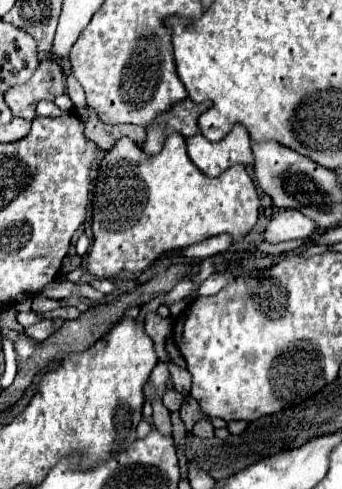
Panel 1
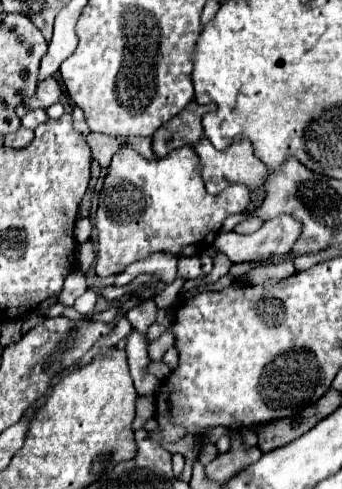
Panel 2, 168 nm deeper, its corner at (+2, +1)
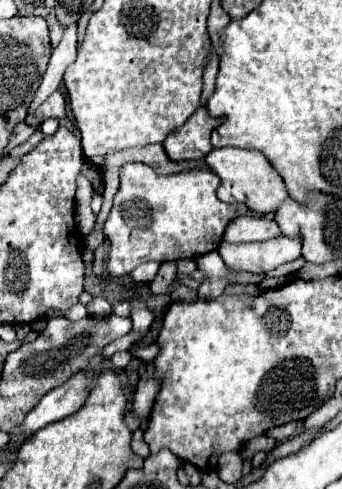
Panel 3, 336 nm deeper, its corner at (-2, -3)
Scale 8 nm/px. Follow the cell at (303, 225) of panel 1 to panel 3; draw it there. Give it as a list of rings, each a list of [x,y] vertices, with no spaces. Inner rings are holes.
[[[281,235],[263,243],[221,243],[219,255],[233,271],[269,273],[301,257],[301,241]]]

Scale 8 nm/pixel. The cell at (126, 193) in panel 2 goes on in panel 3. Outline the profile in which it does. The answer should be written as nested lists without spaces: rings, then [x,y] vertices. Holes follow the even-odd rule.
[[[127,163],[121,169],[121,187],[115,195],[113,209],[105,221],[109,243],[107,271],[111,277],[125,277],[137,265],[147,261],[199,259],[219,247],[225,227],[247,213],[247,207],[229,205],[217,199],[221,179],[209,171],[185,171],[159,175],[145,163]]]

